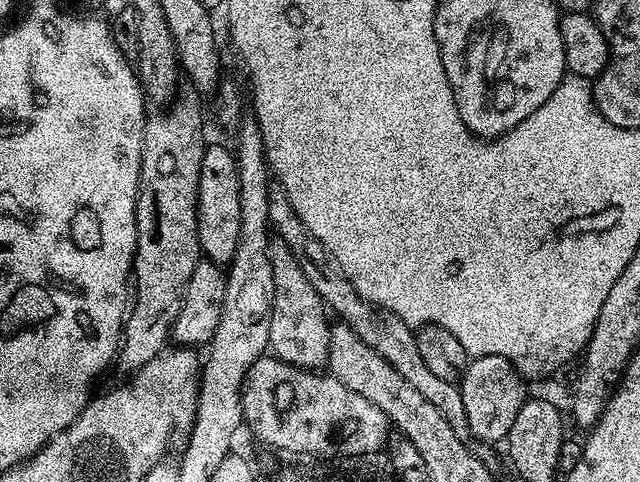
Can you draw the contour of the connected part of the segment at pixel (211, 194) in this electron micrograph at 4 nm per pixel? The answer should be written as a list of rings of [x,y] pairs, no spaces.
[[[207,144],[200,159],[200,183],[198,184],[198,242],[203,254],[217,265],[225,266],[234,258],[236,239],[240,239],[240,175],[238,158],[222,145]]]

